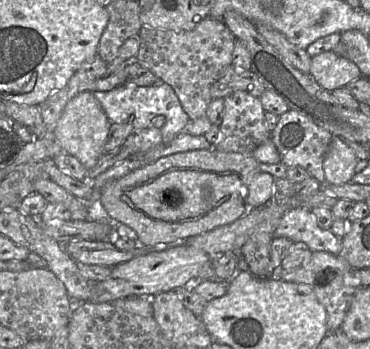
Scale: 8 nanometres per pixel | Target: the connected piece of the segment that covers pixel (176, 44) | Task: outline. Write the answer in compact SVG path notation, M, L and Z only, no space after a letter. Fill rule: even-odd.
M208 16L191 31L175 32L143 27L139 37L138 62L155 74L159 82L167 83L174 89L190 121L205 117L212 101L212 84L232 65L236 39L227 26L221 20Z

